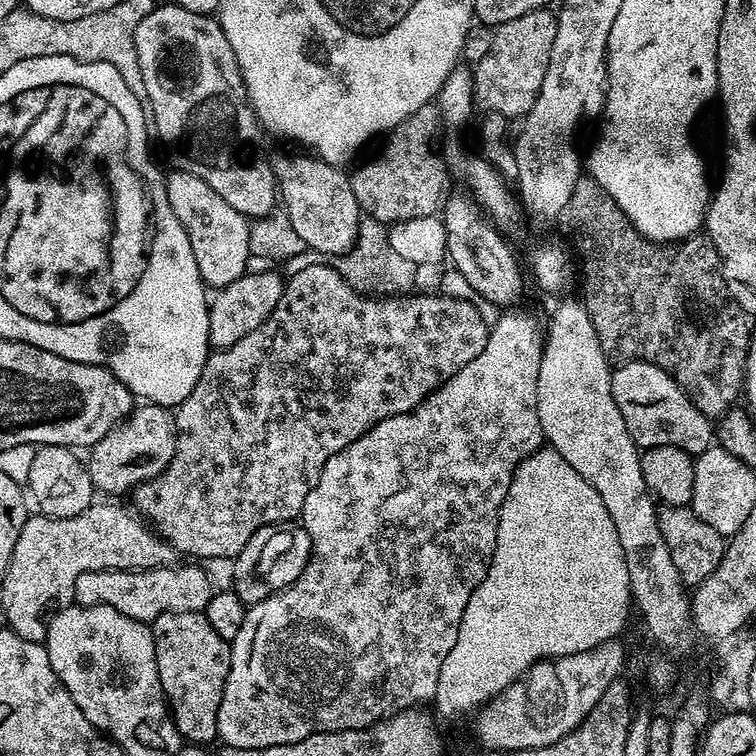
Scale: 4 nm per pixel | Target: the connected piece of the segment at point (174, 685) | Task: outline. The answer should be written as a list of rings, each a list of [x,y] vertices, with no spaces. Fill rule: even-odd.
[[[163,612],[158,619],[151,621],[154,650],[158,662],[158,678],[162,682],[164,698],[172,721],[181,737],[192,746],[208,746],[217,739],[218,706],[226,686],[226,674],[230,670],[231,643],[214,631],[214,626],[204,617],[203,612]]]

